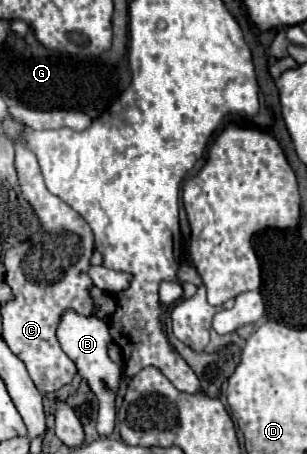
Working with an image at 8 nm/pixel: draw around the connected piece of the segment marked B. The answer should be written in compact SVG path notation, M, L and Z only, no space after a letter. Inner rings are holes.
M68 311L58 327L58 341L64 349L64 353L76 363L80 377L88 383L90 391L96 395L100 411L98 411L98 433L100 435L110 435L114 431L116 423L116 397L122 381L122 365L114 363L108 357L108 343L112 341L108 333L108 323L104 323L98 317L82 317L74 311Z

